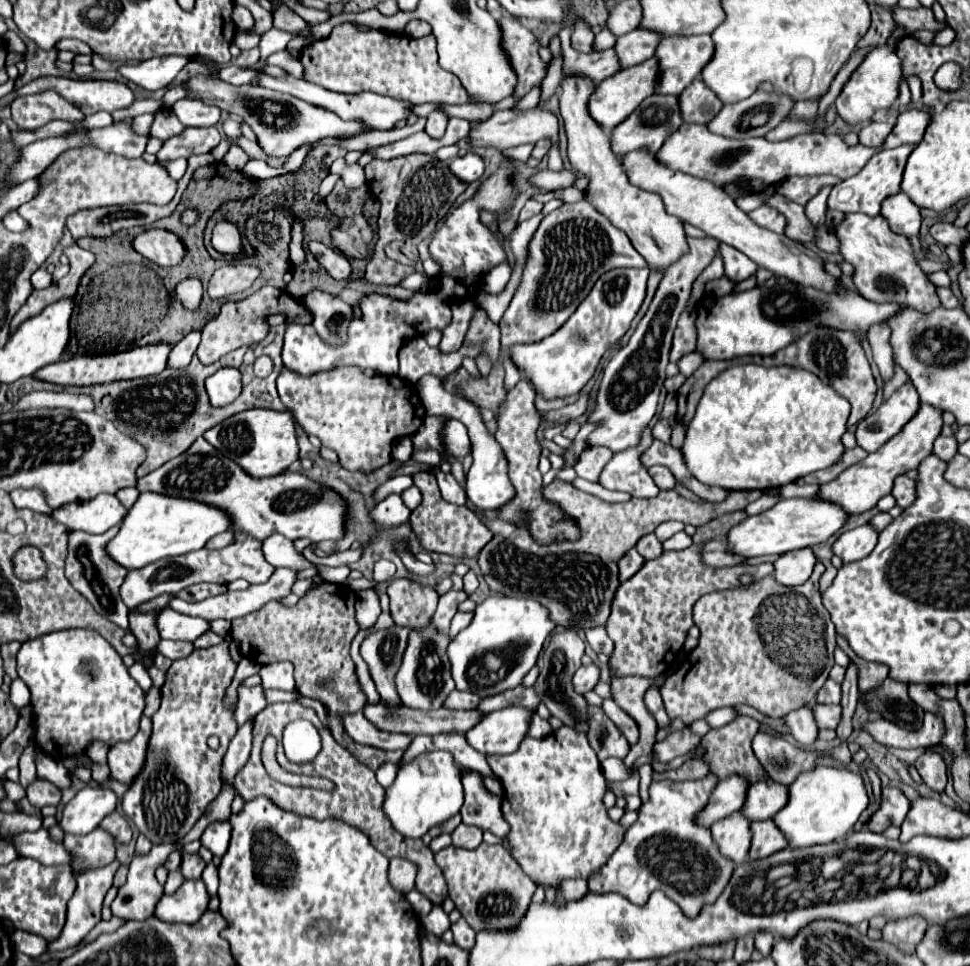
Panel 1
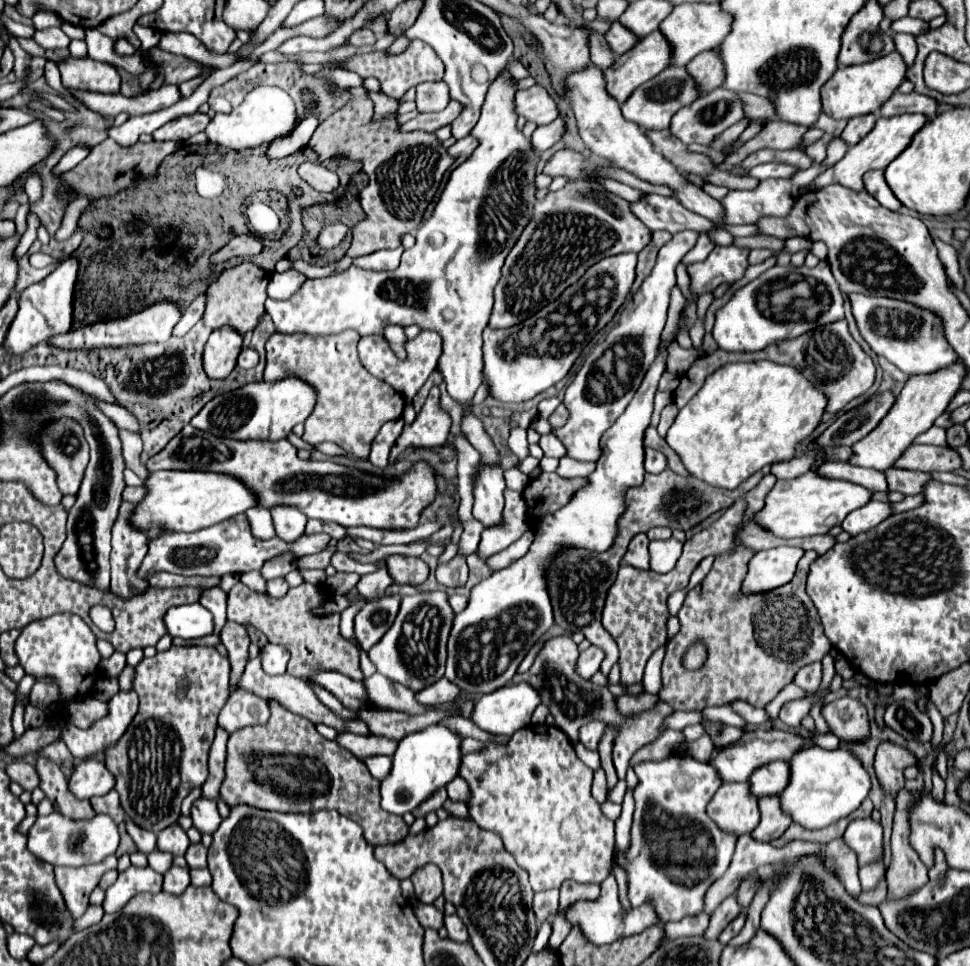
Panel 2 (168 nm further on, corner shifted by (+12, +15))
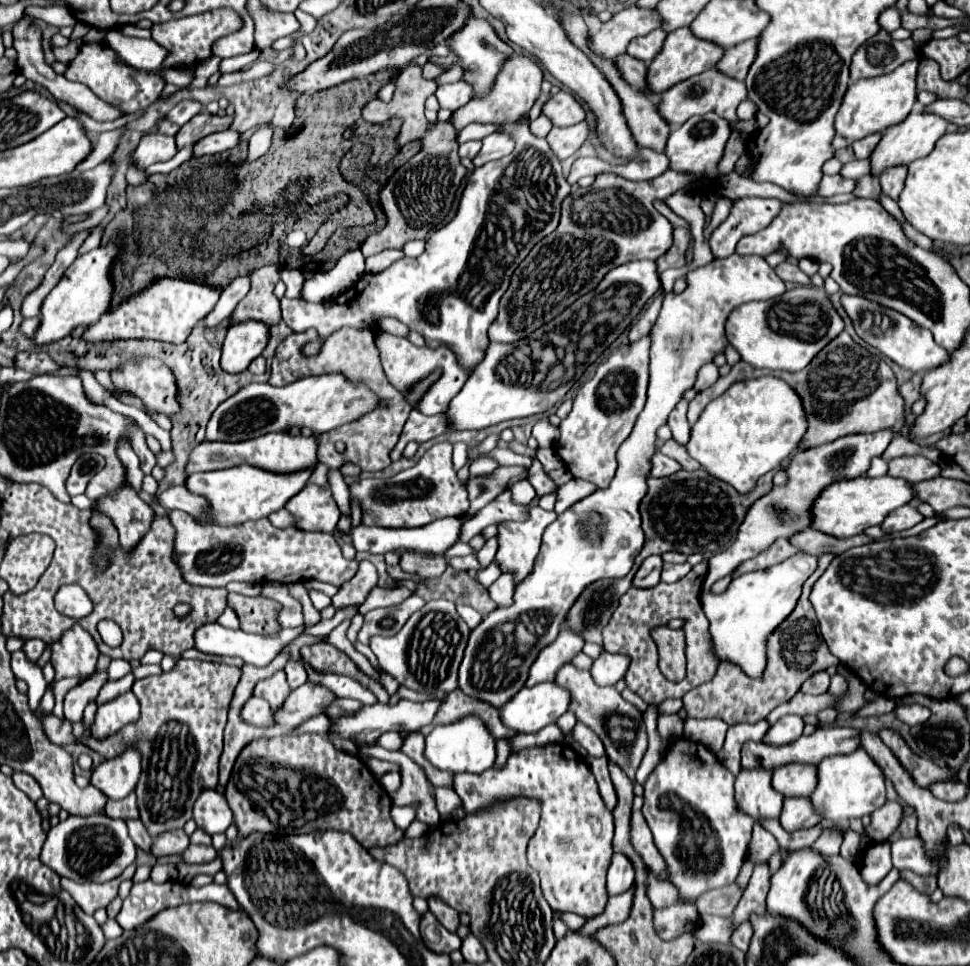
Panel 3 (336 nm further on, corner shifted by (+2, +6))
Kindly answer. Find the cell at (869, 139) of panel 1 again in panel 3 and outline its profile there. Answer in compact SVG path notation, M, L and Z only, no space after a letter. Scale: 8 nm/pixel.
M872 133L872 135L866 135L866 137L858 139L858 141L854 141L854 143L852 143L852 149L854 149L856 157L858 157L858 159L868 159L868 155L872 153L872 149L874 149L876 143L880 141L880 137L882 137L882 133Z

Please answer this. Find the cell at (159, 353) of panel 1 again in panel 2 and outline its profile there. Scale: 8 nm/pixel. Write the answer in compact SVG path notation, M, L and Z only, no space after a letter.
M160 300L150 304L148 308L120 316L120 318L110 318L110 320L100 320L94 324L78 326L66 334L52 336L52 344L58 348L106 348L106 346L126 346L126 344L144 344L144 342L166 342L172 336L174 326L178 324L182 316L182 308L176 302L170 300Z

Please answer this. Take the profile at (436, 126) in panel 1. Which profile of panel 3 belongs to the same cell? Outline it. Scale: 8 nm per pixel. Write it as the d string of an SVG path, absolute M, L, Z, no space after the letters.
M458 81L458 83L452 83L452 85L442 85L436 91L436 99L440 103L440 109L456 111L472 99L470 97L470 85L466 85L464 81Z

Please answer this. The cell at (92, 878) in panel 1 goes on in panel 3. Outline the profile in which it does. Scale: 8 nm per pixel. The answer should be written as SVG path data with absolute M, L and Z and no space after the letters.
M132 863L124 869L122 875L118 875L116 879L106 881L106 883L92 883L92 881L78 883L68 877L62 877L62 887L72 895L72 899L82 907L84 913L92 915L96 909L106 907L118 895L118 885L124 879L130 879L134 875L134 871L136 871L136 865Z

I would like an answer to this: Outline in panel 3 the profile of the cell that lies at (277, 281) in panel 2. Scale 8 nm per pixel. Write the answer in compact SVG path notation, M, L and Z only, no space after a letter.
M360 249L348 251L346 255L340 257L338 265L326 273L316 273L312 279L304 281L300 297L304 301L312 303L322 303L338 297L338 293L344 293L362 277L364 273L364 257Z

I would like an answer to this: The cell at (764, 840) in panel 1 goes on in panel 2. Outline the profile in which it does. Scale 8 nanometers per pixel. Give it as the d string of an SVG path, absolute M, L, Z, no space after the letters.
M780 796L760 798L760 814L760 824L752 830L752 838L758 842L770 842L774 838L780 838L792 824L792 818L786 812L780 812Z

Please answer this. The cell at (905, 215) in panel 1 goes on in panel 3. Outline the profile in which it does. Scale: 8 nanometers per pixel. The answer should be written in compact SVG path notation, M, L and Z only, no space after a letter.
M890 167L880 175L880 187L882 193L888 195L890 199L898 201L898 195L904 187L904 179L906 179L906 167Z

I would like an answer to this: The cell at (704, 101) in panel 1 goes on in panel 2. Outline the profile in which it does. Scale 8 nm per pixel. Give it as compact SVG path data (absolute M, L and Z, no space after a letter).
M708 50L698 54L686 68L704 94L712 92L714 88L720 88L724 82L724 62L720 60L718 50Z

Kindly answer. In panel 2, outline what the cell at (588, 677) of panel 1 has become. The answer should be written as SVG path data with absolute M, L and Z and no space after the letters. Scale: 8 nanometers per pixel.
M590 646L578 658L578 674L582 678L592 678L600 670L602 660L604 660L604 652L600 648L596 648L596 646Z

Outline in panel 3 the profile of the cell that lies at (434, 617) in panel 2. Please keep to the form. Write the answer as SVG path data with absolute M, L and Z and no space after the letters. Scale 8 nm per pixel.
M432 599L416 611L394 637L374 637L370 649L380 667L400 685L418 693L454 691L458 687L458 665L468 641L470 629L456 611L456 603L448 599Z

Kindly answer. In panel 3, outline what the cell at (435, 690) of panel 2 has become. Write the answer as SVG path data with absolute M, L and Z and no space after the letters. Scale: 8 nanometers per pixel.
M428 699L428 701L398 701L396 705L364 705L358 713L350 715L350 717L340 717L334 721L332 725L332 733L340 733L344 737L350 737L352 741L366 741L366 743L374 743L376 737L384 731L418 731L424 725L430 725L436 711L440 709L442 699Z

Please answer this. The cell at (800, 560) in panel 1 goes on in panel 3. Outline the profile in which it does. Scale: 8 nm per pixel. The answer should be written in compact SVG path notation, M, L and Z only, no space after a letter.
M798 553L764 571L752 571L740 575L738 579L732 579L722 595L704 593L702 607L710 621L714 651L720 661L734 661L750 677L762 675L762 669L766 665L766 637L796 607L796 601L802 593L802 585L814 573L816 563L816 557Z

